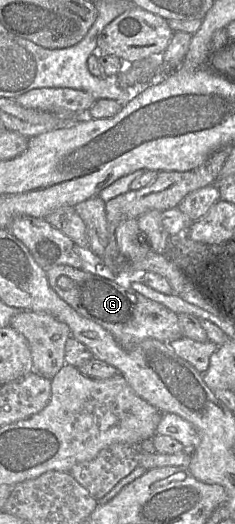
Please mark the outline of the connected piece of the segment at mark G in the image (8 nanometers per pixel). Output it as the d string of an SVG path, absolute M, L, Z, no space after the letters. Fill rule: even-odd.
M68 265L51 267L46 270L46 275L49 285L61 299L81 316L109 331L123 348L132 348L148 338L170 343L183 336L178 315L134 291L129 280L122 280L120 276L114 281L108 280Z

